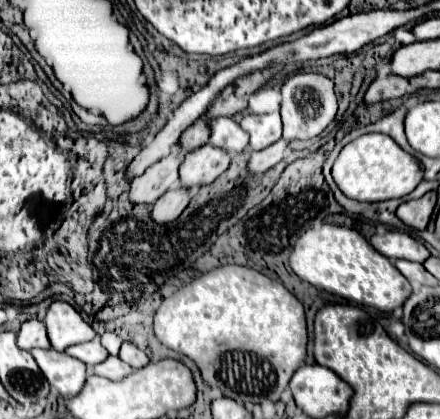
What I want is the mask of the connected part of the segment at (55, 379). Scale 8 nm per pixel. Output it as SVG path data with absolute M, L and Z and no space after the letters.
M32 349L30 353L34 355L48 383L58 387L60 395L74 397L80 393L86 381L86 365L82 361L54 349Z

